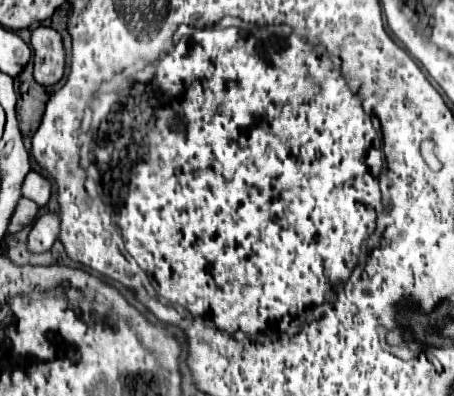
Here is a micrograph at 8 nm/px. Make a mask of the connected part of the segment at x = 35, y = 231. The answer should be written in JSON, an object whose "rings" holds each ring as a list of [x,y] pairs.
{"rings":[[[43,215],[33,223],[25,245],[31,253],[45,253],[51,249],[57,235],[59,235],[59,215]]]}

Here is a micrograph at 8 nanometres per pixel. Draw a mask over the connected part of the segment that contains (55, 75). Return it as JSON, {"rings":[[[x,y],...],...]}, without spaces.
{"rings":[[[39,25],[37,29],[31,31],[31,49],[33,49],[33,77],[39,85],[55,85],[65,71],[65,51],[63,51],[63,41],[61,35],[53,27],[43,27]]]}

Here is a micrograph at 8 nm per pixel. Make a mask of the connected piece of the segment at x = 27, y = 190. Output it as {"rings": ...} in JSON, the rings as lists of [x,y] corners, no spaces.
{"rings":[[[31,171],[21,185],[21,195],[35,201],[39,207],[43,207],[51,197],[51,183],[45,177],[41,177],[39,173]]]}

